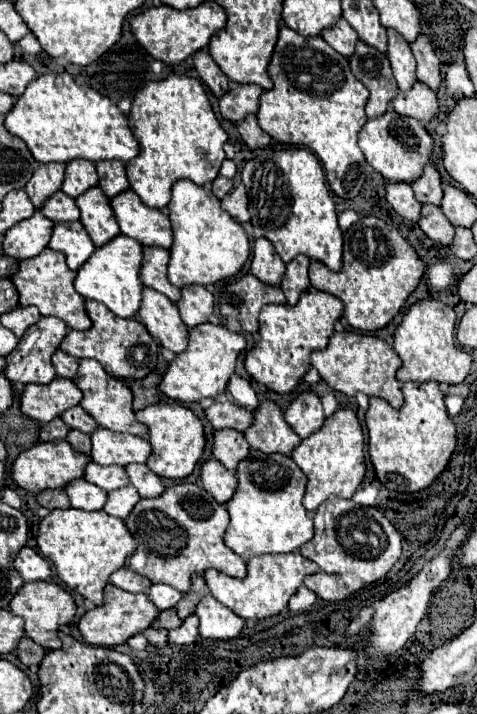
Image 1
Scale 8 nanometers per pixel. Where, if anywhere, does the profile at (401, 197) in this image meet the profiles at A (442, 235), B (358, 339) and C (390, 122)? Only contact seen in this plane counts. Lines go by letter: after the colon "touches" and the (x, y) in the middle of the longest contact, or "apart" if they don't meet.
A: touches (419, 213)
B: apart
C: touches (398, 182)

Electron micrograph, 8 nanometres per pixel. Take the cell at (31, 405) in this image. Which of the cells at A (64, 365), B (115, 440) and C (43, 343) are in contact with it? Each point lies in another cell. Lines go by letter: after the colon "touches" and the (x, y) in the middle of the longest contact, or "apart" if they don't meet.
A: touches (65, 377)
B: apart
C: touches (41, 383)

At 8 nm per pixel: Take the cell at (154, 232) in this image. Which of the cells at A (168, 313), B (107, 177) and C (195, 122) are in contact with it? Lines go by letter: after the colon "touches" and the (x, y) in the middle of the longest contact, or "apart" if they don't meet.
A: apart
B: touches (119, 193)
C: touches (143, 201)

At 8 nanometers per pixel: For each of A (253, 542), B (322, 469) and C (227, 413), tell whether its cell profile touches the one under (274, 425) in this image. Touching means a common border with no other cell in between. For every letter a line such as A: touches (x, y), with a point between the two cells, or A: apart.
A: touches (272, 453)
B: touches (295, 446)
C: touches (251, 422)

